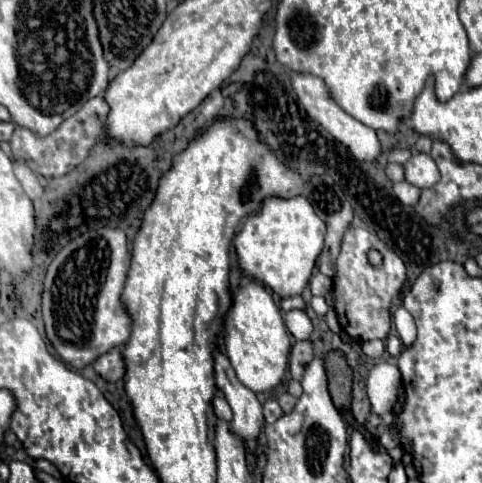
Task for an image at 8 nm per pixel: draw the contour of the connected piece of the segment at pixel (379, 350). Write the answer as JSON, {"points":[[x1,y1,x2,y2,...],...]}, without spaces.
{"points":[[365,341,363,343,363,353,367,355,367,357,371,357,371,359,377,359,377,357,381,357,383,353,385,353,385,343,383,341]]}

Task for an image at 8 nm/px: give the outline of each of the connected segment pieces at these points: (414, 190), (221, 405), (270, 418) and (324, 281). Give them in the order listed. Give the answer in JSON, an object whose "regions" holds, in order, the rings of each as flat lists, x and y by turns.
{"regions":[[[403,181,403,183,395,183,393,185,393,191,397,195,397,199,403,203,403,205,415,205,419,201,419,195,421,195,421,189]],[[215,397,213,399,213,407,215,407,215,415,219,419,223,419,223,421,231,421,233,419,233,411,231,411,231,407,227,405,227,401,223,397]],[[269,399,265,405,263,405,263,415,265,415,265,421,267,423,275,423,281,415,283,415,283,409,279,407,279,403,275,399]],[[315,273,313,277,311,277,311,281,309,281,309,287,311,287,311,293,313,295,321,295,321,297,325,297,329,291,331,291,331,279,327,277,327,275,323,275,323,273]]]}

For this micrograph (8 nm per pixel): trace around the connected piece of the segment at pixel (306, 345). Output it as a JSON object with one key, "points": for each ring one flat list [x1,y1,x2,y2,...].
{"points":[[297,341,291,349,289,355,289,373,293,379,301,379,305,367,313,361,315,353,313,353,313,343,311,341]]}

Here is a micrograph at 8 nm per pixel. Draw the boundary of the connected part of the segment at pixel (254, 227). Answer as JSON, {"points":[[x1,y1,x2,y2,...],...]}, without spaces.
{"points":[[305,197,265,199,259,213,245,219,233,241,241,275,265,283,279,297,301,295,315,267,315,259,323,249,323,235,325,223,315,215,311,203]]}

